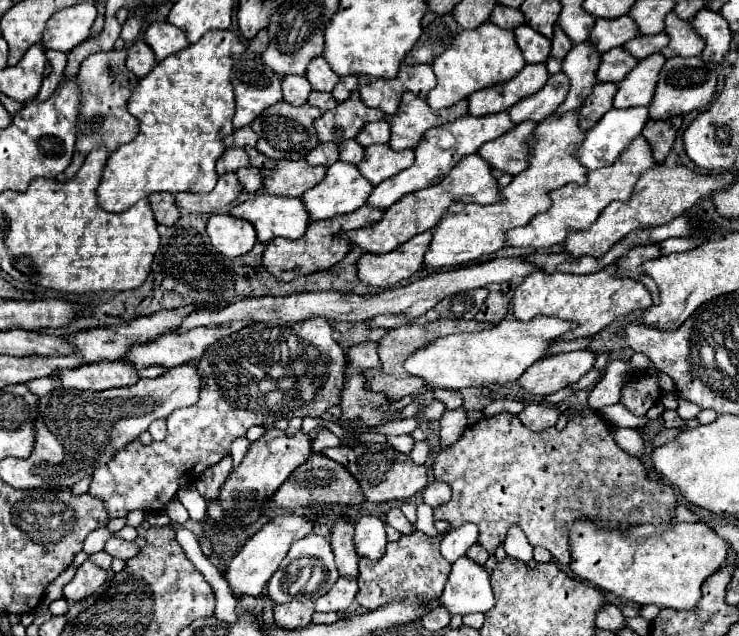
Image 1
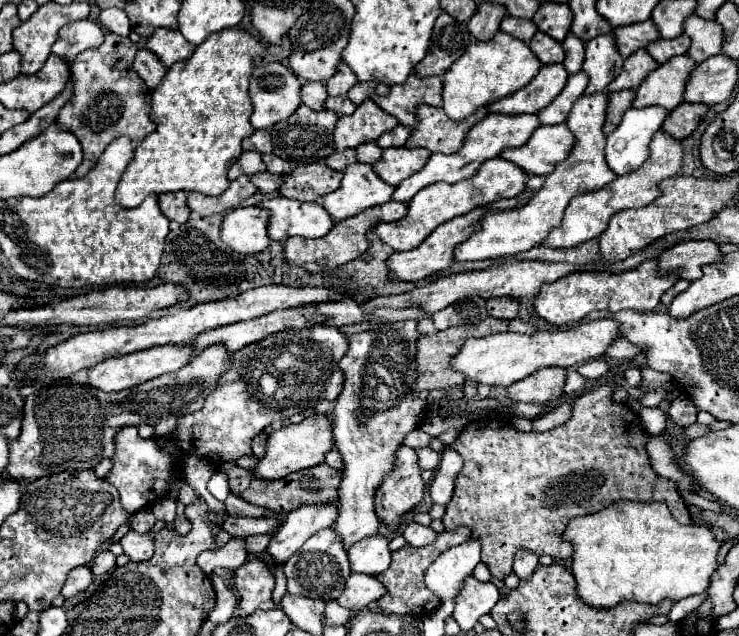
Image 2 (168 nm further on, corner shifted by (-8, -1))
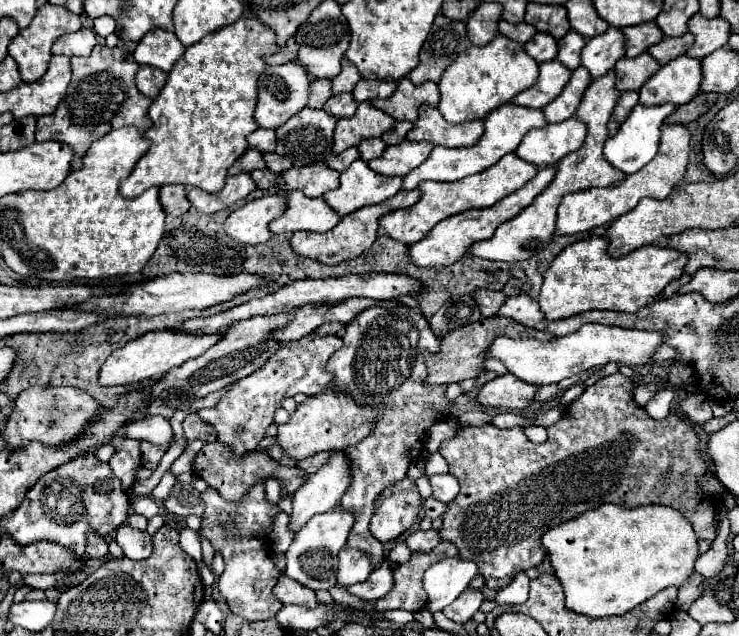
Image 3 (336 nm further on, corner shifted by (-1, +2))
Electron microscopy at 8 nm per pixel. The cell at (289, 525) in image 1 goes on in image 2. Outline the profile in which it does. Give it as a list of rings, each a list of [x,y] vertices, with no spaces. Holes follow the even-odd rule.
[[[336,504],[304,506],[286,514],[284,522],[276,528],[276,534],[272,534],[272,540],[266,548],[268,564],[272,568],[284,564],[314,532],[330,528],[336,522],[336,516]]]

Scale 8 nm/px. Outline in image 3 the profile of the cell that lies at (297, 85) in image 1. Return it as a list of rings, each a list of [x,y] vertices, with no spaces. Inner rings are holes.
[[[315,79],[309,87],[309,103],[307,105],[313,109],[321,109],[331,95],[333,95],[331,93],[331,79]]]

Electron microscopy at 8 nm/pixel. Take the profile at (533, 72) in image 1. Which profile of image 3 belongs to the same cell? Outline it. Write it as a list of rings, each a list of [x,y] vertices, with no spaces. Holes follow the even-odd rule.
[[[557,59],[541,63],[539,69],[541,69],[539,81],[531,89],[519,93],[511,103],[521,105],[521,107],[539,107],[541,109],[563,91],[563,87],[567,85],[567,81],[571,77],[571,71]]]

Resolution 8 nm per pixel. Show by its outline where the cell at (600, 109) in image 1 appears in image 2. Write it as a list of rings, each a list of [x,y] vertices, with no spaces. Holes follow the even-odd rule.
[[[618,90],[618,92],[608,94],[604,134],[610,134],[618,126],[618,122],[622,120],[622,114],[630,108],[632,100],[634,100],[634,90]]]

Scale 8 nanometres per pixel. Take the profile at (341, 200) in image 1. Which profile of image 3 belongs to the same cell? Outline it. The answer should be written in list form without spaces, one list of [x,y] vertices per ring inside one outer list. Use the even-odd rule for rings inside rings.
[[[357,159],[341,173],[341,185],[323,195],[323,199],[341,215],[349,215],[361,207],[381,203],[403,187],[403,177],[387,177],[373,173],[373,169]]]

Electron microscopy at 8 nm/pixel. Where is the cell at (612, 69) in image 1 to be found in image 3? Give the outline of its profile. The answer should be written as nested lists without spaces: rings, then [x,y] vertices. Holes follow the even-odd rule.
[[[641,53],[635,59],[623,57],[615,65],[615,73],[617,73],[615,85],[619,91],[639,91],[643,83],[657,73],[657,69],[661,69],[661,65],[649,53]]]

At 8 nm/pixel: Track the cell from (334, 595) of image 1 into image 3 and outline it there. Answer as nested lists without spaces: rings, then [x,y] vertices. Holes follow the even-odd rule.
[[[385,559],[385,561],[369,575],[367,581],[351,585],[351,587],[347,587],[347,591],[349,591],[351,595],[363,599],[363,601],[377,601],[377,599],[381,599],[383,595],[387,595],[387,593],[393,589],[393,585],[395,585],[393,569],[395,569],[395,567],[397,567],[395,563],[391,563],[389,559]]]

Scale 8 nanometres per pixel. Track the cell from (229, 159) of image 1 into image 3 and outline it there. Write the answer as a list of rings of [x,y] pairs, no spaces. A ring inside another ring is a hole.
[[[247,149],[237,161],[235,165],[229,169],[229,175],[239,175],[239,173],[251,173],[255,169],[265,169],[265,161],[261,151],[257,149]]]

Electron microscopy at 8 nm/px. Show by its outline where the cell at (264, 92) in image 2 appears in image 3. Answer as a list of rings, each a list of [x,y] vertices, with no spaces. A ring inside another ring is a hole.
[[[295,61],[279,67],[267,67],[265,73],[259,77],[259,101],[255,109],[257,125],[265,129],[277,129],[285,121],[289,121],[295,113],[299,113],[307,105],[309,85],[311,85],[309,73]]]

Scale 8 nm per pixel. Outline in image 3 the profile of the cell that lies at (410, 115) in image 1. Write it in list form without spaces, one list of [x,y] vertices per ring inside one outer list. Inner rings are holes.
[[[421,105],[419,119],[415,121],[415,127],[407,133],[409,141],[429,141],[433,145],[445,145],[445,147],[467,147],[475,145],[479,137],[483,135],[483,121],[467,121],[453,125],[443,119],[437,107]]]

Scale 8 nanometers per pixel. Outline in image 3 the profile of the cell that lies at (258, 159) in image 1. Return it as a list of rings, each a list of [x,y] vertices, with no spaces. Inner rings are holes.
[[[263,153],[263,159],[267,163],[267,167],[273,171],[273,173],[283,173],[287,169],[291,169],[291,161],[287,161],[285,157],[277,155],[277,153]]]

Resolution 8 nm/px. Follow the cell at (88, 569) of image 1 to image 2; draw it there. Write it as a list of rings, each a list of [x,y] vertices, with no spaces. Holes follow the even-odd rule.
[[[102,550],[92,564],[92,576],[102,576],[102,574],[110,574],[116,566],[116,556],[110,550]]]

